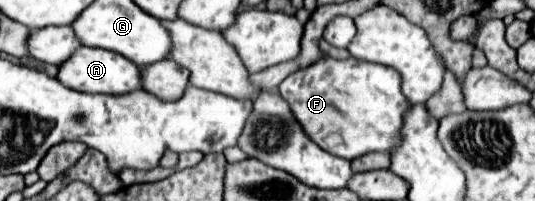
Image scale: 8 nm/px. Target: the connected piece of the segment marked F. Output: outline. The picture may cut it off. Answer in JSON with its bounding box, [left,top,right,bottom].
[279,58,413,160]

